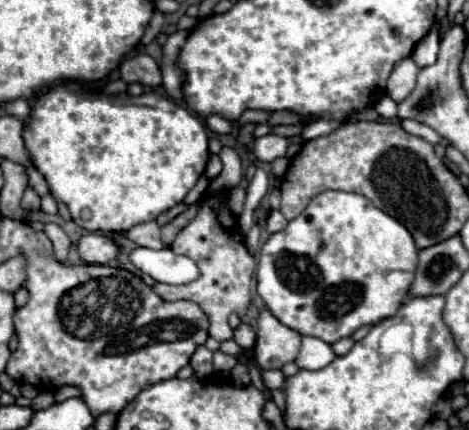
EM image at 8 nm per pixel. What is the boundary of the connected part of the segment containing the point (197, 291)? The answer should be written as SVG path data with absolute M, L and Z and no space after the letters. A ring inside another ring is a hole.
M224 194L204 196L200 204L202 208L198 216L176 236L176 240L170 246L176 254L190 256L198 264L200 278L182 286L154 284L152 288L164 300L170 300L170 302L172 300L196 302L210 318L210 336L216 338L218 342L224 342L224 340L232 340L234 336L232 328L228 326L230 312L238 312L240 316L244 316L250 304L250 280L252 280L256 262L254 262L254 256L250 256L246 250L244 234L240 232L236 218L230 214L230 210L224 204Z

